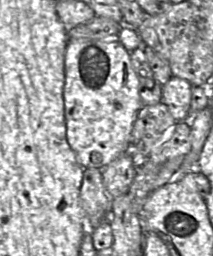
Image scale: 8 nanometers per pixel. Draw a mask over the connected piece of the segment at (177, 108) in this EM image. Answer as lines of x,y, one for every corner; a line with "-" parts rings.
172,76
162,89
162,102
168,107
175,121
189,121
192,85
185,79

